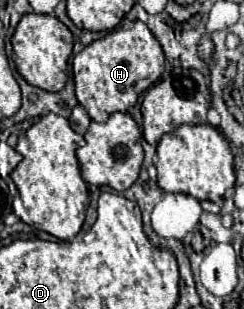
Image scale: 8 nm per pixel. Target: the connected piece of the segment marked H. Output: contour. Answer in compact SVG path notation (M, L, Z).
M142 21L114 29L84 47L72 61L78 103L88 111L92 121L104 123L114 111L126 113L136 103L138 95L160 79L164 67L166 59L162 47Z

